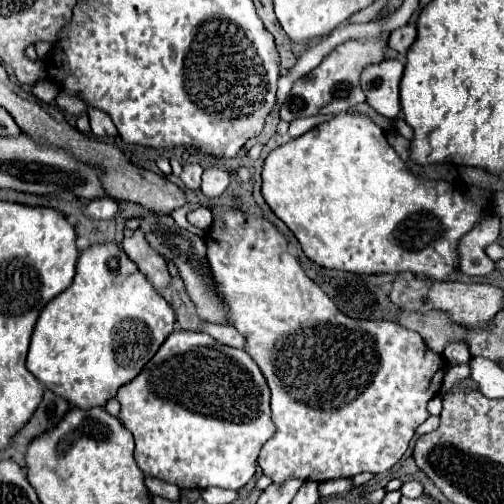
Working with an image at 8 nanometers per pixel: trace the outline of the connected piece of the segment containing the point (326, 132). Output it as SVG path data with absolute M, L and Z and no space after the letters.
M342 112L272 150L264 160L262 196L294 232L312 262L356 274L412 272L432 280L448 280L460 268L458 244L462 236L484 218L484 206L464 198L462 186L416 176L388 144L386 132L372 118L358 112Z

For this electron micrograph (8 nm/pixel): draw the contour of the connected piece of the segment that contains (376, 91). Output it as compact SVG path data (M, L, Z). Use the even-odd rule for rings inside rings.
M384 60L362 72L360 82L368 104L386 118L396 118L400 114L402 70L404 64L400 60Z

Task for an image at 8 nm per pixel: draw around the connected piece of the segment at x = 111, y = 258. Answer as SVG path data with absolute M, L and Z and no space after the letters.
M114 242L92 244L80 252L76 264L76 276L58 298L50 300L34 326L28 352L28 370L44 382L58 396L66 398L72 406L94 408L104 406L116 396L118 388L140 374L146 362L158 352L162 342L172 334L176 324L176 314L172 306L154 290L150 280L134 266L134 262L124 254L122 246Z

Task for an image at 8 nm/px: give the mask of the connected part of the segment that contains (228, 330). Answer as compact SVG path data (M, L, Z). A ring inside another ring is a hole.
M204 324L204 332L226 346L232 346L232 348L244 348L246 346L246 338L242 338L242 334L238 334L238 330L234 330L234 326Z

